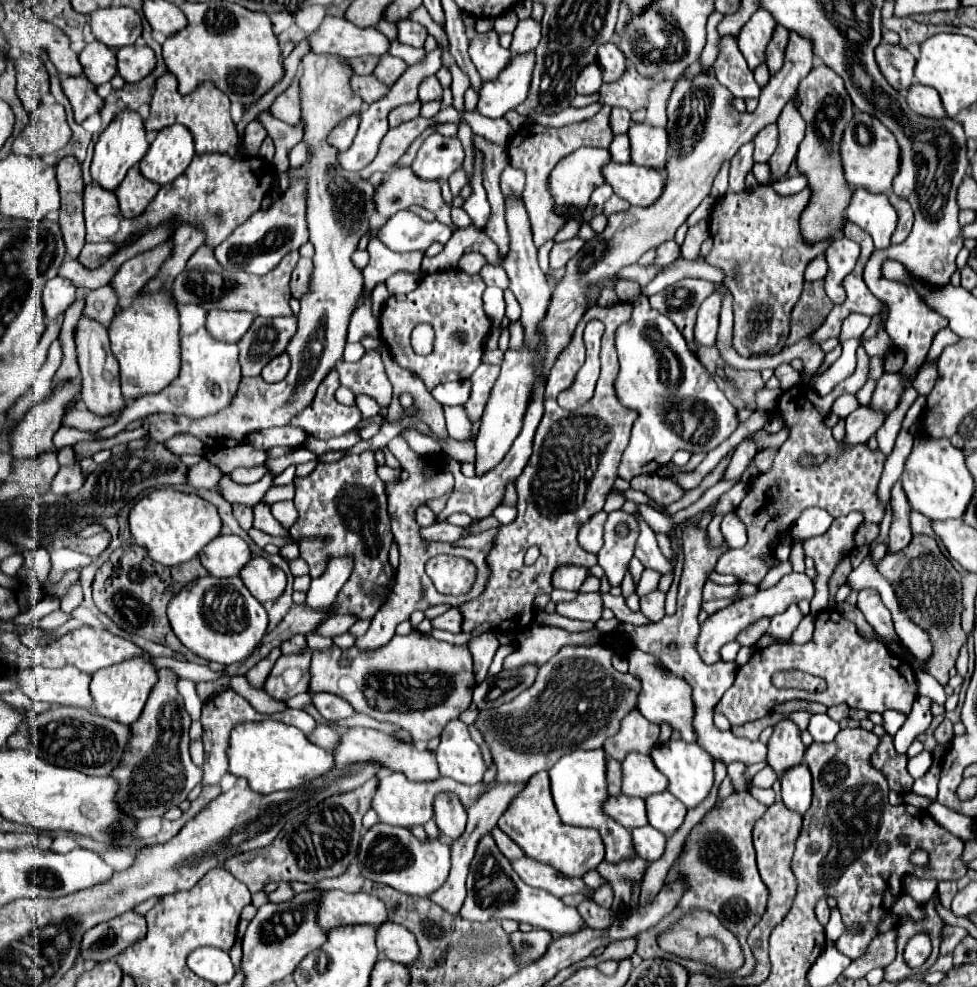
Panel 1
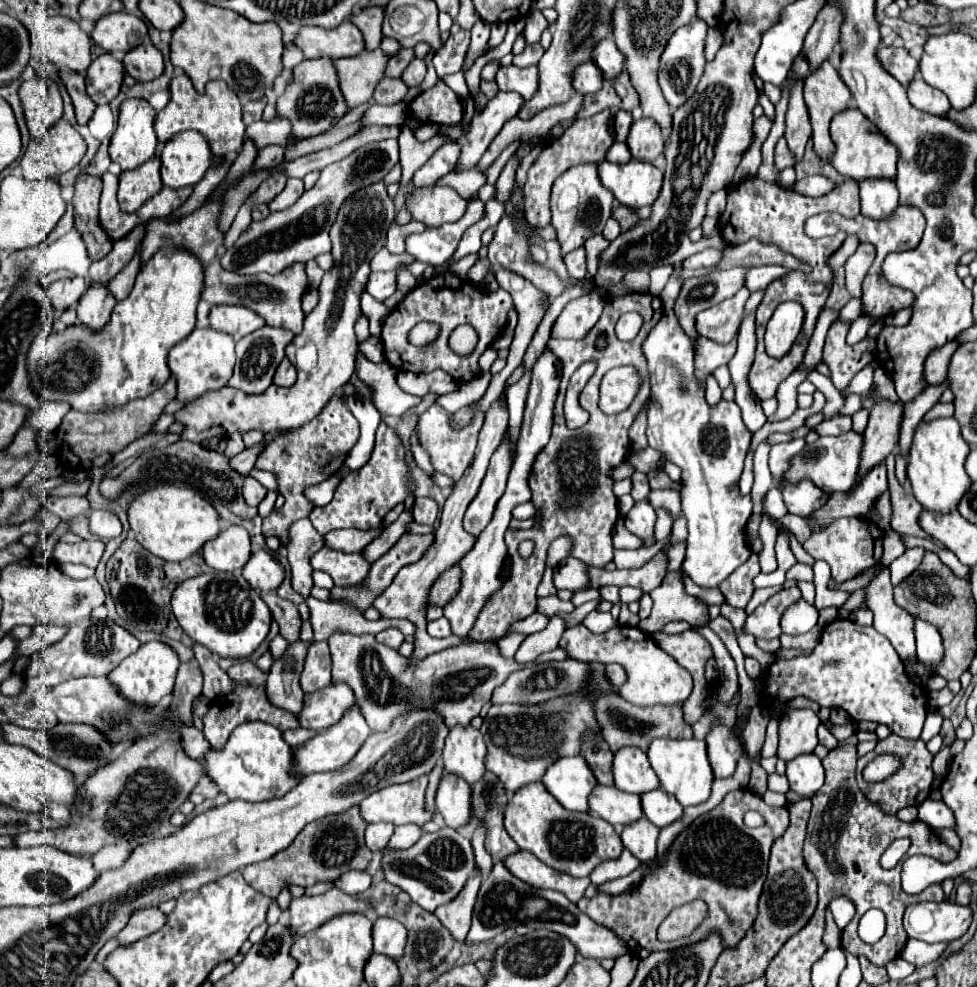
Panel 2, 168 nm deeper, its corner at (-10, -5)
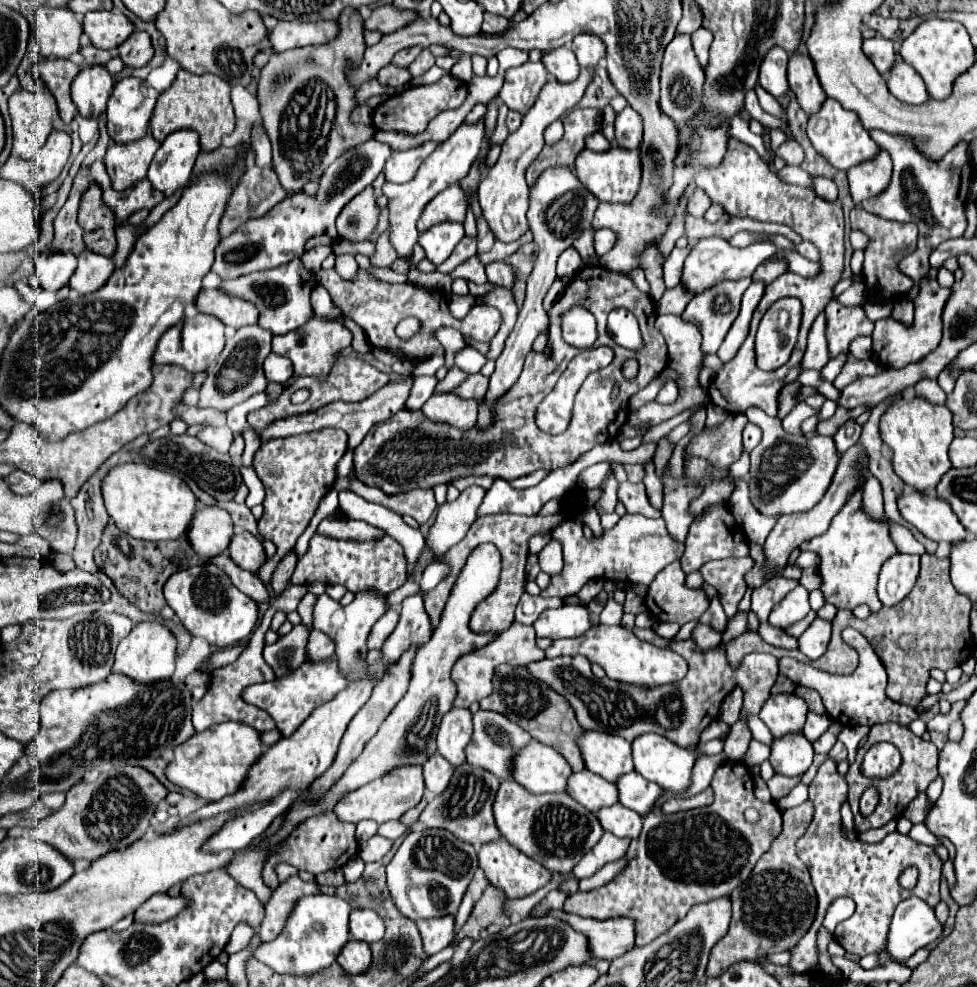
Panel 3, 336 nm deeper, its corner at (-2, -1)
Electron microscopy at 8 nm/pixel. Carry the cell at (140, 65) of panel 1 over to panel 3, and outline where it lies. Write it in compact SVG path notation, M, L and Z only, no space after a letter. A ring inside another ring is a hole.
M135 30L121 46L119 46L119 58L129 68L143 68L153 58L153 46L147 32Z

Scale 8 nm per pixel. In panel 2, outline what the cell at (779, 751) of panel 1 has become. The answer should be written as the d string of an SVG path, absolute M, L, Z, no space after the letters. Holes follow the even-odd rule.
M789 708L779 718L779 750L777 756L793 760L799 754L809 754L817 746L817 726L821 720L809 708Z

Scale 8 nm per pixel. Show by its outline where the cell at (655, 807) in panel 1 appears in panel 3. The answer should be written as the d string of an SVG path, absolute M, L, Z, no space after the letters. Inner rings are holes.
M637 772L621 776L621 780L617 780L617 790L619 790L619 802L625 808L639 812L641 816L651 814L663 796L663 790L659 788L659 784L645 780Z

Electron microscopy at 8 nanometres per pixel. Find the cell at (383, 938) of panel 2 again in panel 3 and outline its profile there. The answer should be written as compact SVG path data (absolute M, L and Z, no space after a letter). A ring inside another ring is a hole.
M365 908L365 910L353 910L353 916L349 918L349 930L353 932L355 940L373 944L383 938L385 924L375 910Z

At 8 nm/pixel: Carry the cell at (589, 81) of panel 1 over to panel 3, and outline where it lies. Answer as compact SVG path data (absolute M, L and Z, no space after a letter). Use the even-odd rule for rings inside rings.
M561 46L561 48L557 48L557 50L551 50L551 52L545 52L543 58L541 58L541 62L545 64L547 72L549 72L555 80L559 80L559 82L563 82L563 84L575 82L575 80L579 78L581 66L577 64L575 54L573 54L569 48L565 48L565 46Z

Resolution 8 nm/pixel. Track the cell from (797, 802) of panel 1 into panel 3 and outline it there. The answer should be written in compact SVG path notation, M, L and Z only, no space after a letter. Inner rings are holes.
M785 736L773 740L769 762L777 774L803 776L813 762L813 746L805 736Z

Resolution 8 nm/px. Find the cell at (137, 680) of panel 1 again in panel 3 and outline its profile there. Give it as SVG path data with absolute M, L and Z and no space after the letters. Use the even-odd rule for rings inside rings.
M159 622L137 624L131 630L131 634L119 642L117 652L115 652L113 672L125 674L139 684L153 684L159 680L167 680L175 672L175 658L177 658L175 646L177 646L175 636L163 624Z

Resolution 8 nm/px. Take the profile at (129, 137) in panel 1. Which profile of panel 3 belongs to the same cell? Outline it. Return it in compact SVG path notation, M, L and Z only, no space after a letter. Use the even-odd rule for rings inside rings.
M119 80L107 102L107 130L111 140L125 144L145 138L157 96L145 80Z

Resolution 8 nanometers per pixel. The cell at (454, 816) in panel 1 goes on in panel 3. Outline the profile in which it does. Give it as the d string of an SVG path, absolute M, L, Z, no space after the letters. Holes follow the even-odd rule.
M439 754L431 756L425 766L423 766L423 778L425 778L425 788L433 792L435 796L443 794L445 788L449 786L449 780L453 776L453 766Z

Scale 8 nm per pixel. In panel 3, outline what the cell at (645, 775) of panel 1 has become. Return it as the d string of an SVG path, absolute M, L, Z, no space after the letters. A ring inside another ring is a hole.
M585 732L587 736L581 738L581 752L585 756L585 766L599 774L601 778L613 782L619 780L623 774L633 772L633 758L631 758L631 744L627 740L623 740L621 736L613 736L613 734L603 734L603 732Z

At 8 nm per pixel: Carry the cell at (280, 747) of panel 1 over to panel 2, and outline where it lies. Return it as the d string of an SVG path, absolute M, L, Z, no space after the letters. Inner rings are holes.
M245 722L233 730L229 740L221 750L209 748L203 756L203 766L207 778L217 784L229 800L245 802L263 802L271 798L285 796L299 778L291 776L291 758L293 748L281 738L281 732L265 722Z

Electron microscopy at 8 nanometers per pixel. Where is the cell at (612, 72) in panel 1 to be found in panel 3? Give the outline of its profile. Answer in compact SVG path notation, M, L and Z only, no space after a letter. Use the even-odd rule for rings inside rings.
M579 34L573 38L573 52L581 68L595 68L599 60L605 58L605 44L599 40L599 36Z

